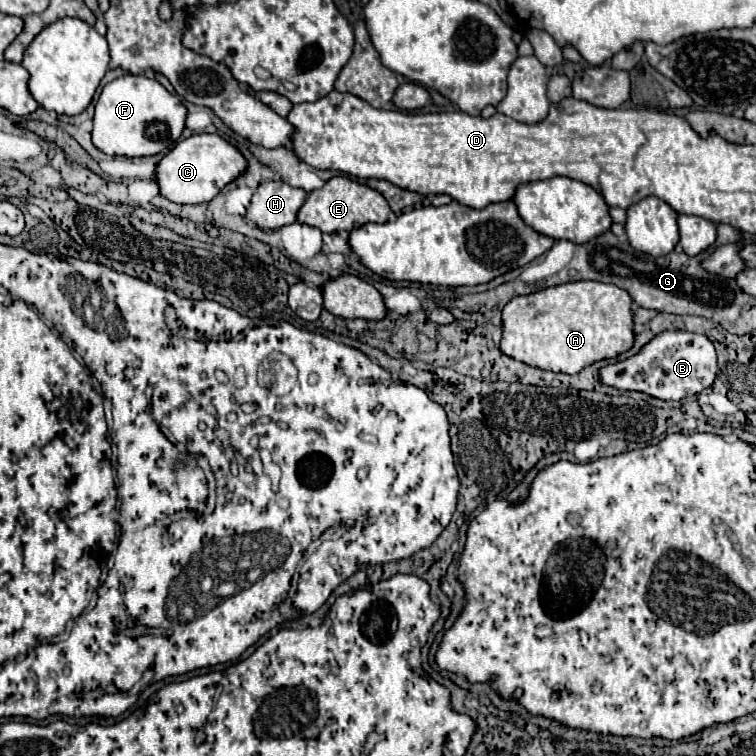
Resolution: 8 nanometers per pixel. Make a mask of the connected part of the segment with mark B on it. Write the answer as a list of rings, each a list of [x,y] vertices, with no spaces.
[[[681,330],[661,332],[653,340],[649,340],[635,356],[619,360],[615,364],[607,364],[599,370],[603,386],[645,392],[659,400],[683,400],[685,396],[699,394],[713,384],[715,374],[717,356],[711,340],[703,334],[691,334]]]

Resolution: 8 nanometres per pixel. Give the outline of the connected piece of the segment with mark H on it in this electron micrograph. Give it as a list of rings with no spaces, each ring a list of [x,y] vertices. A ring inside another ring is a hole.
[[[261,182],[247,208],[247,218],[259,228],[283,228],[297,220],[307,192],[283,182]]]

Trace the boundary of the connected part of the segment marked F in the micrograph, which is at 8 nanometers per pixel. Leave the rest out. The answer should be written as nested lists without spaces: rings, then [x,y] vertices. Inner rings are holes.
[[[127,74],[105,84],[101,90],[95,104],[93,144],[109,156],[155,156],[171,150],[179,142],[185,130],[185,120],[187,108],[177,94],[169,92],[155,78],[147,78],[145,74]]]

